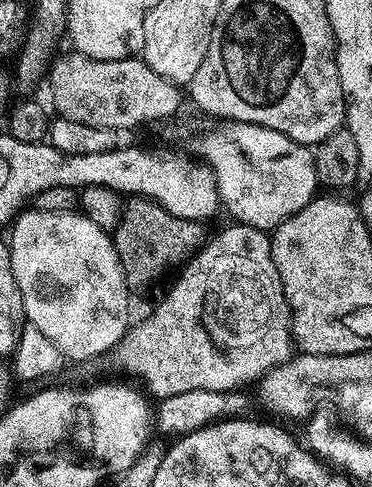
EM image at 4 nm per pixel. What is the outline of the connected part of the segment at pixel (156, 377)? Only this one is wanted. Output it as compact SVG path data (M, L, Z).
M230 222L211 240L209 237L184 266L186 269L179 274L162 304L162 313L139 324L138 321L131 323L116 349L119 362L142 380L141 387L151 397L158 396L157 399L163 401L176 394L188 394L188 390L234 394L245 384L261 381L263 376L289 363L296 352L294 317L286 301L280 270L276 270L272 258L267 233L247 224Z

